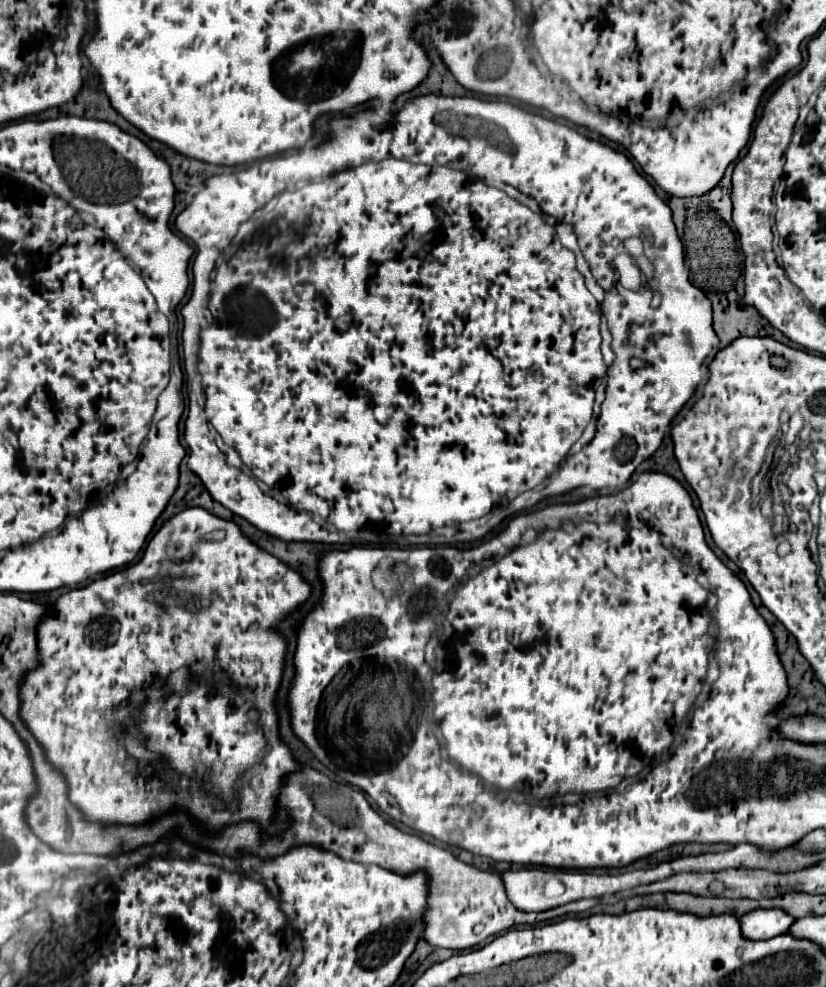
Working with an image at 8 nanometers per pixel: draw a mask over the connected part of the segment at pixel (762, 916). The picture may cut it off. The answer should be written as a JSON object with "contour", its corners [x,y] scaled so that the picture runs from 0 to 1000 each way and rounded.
{"contour":[[[915,921],[896,929],[898,947],[913,953],[935,951],[939,947],[947,947],[956,941],[961,933],[964,931],[956,931],[956,927],[947,927],[947,923],[937,923],[937,921]]]}

